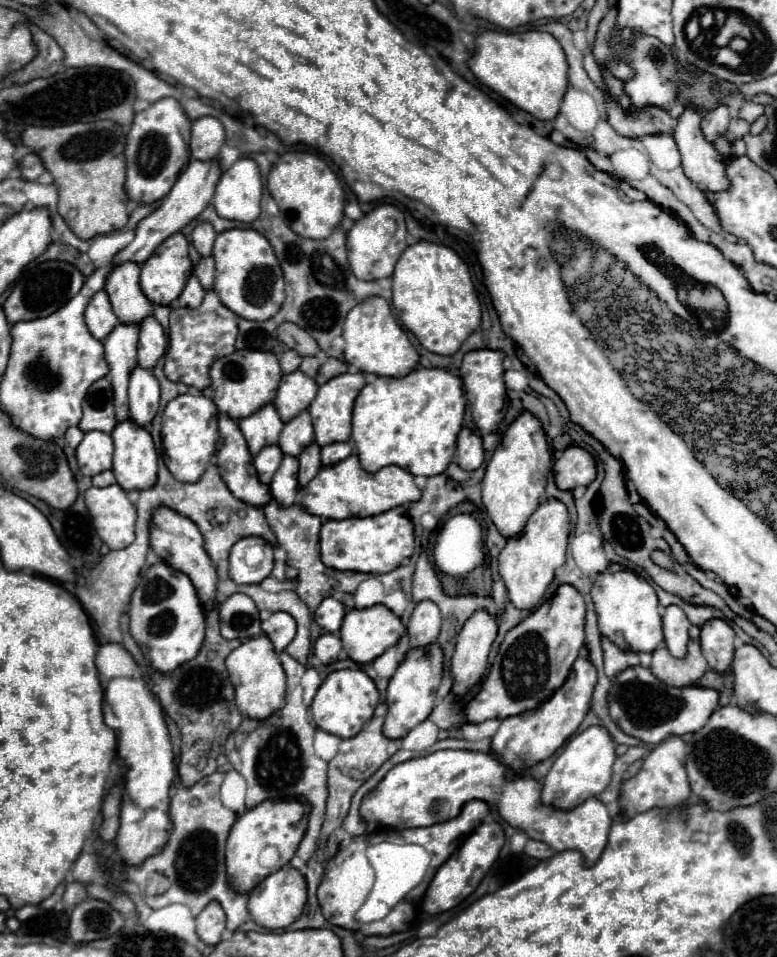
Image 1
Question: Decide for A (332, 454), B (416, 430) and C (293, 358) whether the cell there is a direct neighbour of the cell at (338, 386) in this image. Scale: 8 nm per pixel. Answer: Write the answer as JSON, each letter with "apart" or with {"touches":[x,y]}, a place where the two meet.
{"A":{"touches":[336,441]},"B":{"touches":[352,411]},"C":"apart"}

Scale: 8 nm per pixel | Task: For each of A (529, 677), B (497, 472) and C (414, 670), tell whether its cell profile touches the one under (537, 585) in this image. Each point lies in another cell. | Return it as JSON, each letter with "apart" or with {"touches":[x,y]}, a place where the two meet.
{"A":{"touches":[538,605]},"B":{"touches":[526,521]},"C":"apart"}

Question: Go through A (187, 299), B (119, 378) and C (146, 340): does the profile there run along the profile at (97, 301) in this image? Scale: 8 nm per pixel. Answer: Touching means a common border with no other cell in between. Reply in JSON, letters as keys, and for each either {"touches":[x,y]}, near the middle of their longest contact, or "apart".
{"A":"apart","B":{"touches":[111,331]},"C":"apart"}

